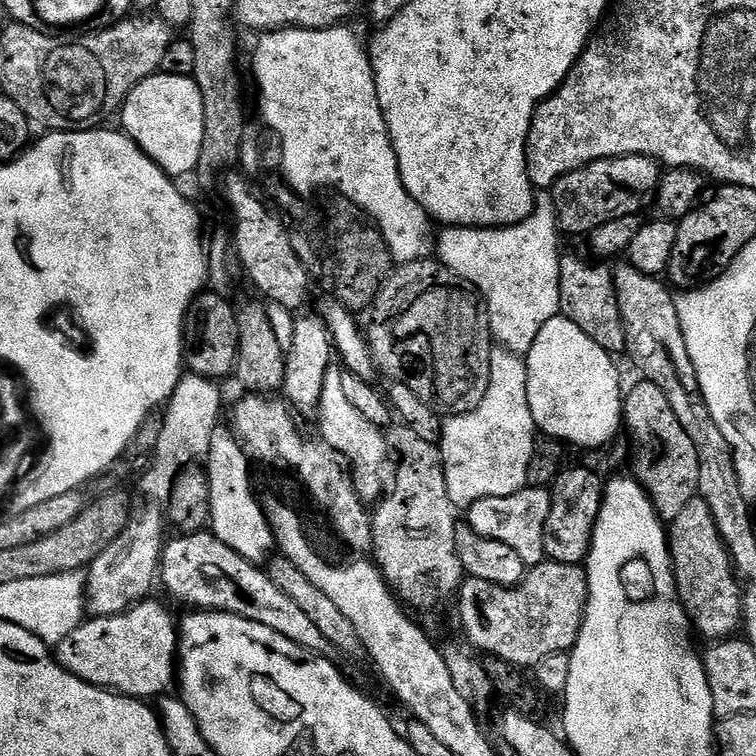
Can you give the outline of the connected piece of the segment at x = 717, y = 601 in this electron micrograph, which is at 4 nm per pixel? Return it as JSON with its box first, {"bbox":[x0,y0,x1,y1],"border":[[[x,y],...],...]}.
{"bbox":[668,498,741,642],"border":[[[699,498],[691,500],[678,518],[670,522],[668,533],[668,553],[672,555],[672,573],[676,579],[676,594],[680,605],[687,614],[691,627],[708,639],[708,642],[719,642],[737,635],[741,627],[740,588],[736,585],[736,576],[732,572],[732,559],[728,557],[726,546],[710,518],[706,502]]]}

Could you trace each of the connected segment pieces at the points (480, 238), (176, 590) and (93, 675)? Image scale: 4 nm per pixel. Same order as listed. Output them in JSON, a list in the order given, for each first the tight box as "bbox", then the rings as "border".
[{"bbox":[434,190,562,356],"border":[[[542,190],[536,195],[536,207],[533,211],[522,222],[510,227],[441,227],[434,240],[434,252],[439,263],[479,294],[495,343],[516,355],[526,356],[532,349],[534,339],[541,332],[541,327],[559,315],[562,250],[558,248],[558,238],[560,232],[555,193]]]},{"bbox":[159,531,329,654],"border":[[[211,531],[180,534],[177,540],[169,539],[160,553],[159,583],[176,600],[181,600],[192,610],[209,612],[229,612],[235,616],[246,618],[250,622],[258,622],[262,626],[270,626],[274,634],[282,634],[282,638],[301,644],[312,654],[324,654],[329,651],[326,638],[322,638],[318,626],[310,622],[305,612],[296,605],[287,594],[282,594],[278,586],[263,567],[252,564],[246,558],[234,554]]]},{"bbox":[54,598,178,702],"border":[[[149,598],[122,614],[85,619],[83,624],[70,630],[70,634],[62,638],[60,644],[55,645],[54,655],[65,670],[82,678],[82,682],[148,702],[165,695],[171,689],[168,688],[171,684],[173,687],[174,673],[178,668],[178,620],[168,613],[166,605],[159,604],[155,598]]]}]

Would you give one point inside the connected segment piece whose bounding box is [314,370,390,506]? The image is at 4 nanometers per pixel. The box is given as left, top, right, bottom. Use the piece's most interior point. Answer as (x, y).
(347, 431)

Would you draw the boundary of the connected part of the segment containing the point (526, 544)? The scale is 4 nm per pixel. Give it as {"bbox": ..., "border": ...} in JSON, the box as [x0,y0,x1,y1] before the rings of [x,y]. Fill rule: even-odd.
{"bbox":[467,486,552,566],"border":[[[525,486],[519,492],[502,498],[482,498],[478,502],[467,505],[467,527],[474,530],[483,540],[506,542],[510,550],[518,553],[525,566],[544,563],[544,543],[542,534],[546,524],[546,514],[550,512],[552,493],[547,487],[532,488]]]}

